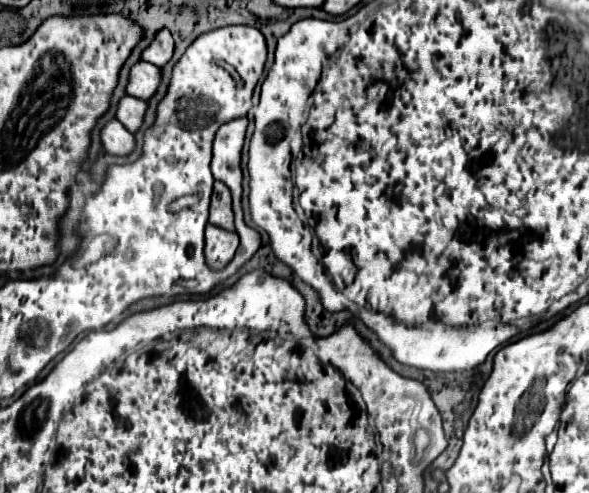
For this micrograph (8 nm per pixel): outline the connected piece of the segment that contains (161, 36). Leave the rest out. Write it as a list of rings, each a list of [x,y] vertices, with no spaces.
[[[159,30],[157,38],[153,38],[153,42],[141,54],[145,62],[151,62],[159,68],[165,66],[171,56],[173,56],[173,36],[169,30]]]

